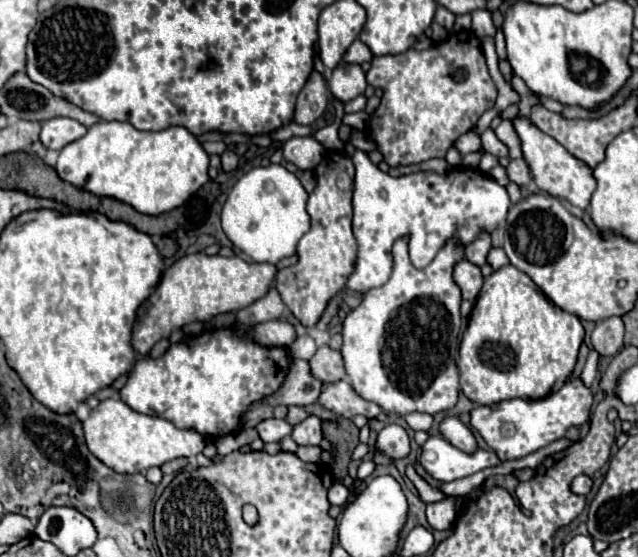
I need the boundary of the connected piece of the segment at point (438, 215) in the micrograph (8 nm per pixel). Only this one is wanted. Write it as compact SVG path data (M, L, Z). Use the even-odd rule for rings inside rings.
M355 150L351 160L357 170L353 192L353 234L359 244L355 268L347 280L347 288L353 292L367 292L389 280L393 266L391 246L399 236L411 236L411 262L417 268L425 268L439 252L441 244L455 232L463 244L469 244L481 230L493 232L507 218L507 190L479 170L453 168L449 176L415 172L395 178L381 172L377 164L369 160L367 152Z

